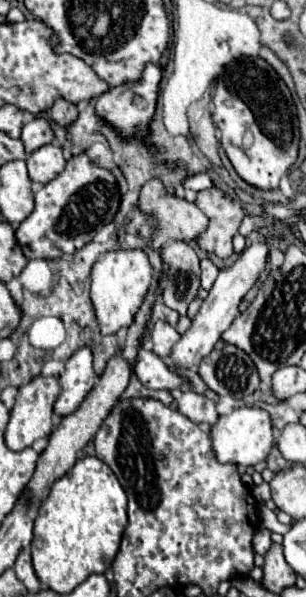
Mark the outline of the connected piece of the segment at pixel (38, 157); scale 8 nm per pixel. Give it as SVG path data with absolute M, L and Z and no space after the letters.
M52 142L32 152L30 158L26 158L26 164L28 164L30 180L46 184L54 176L58 176L58 172L62 172L62 168L66 166L66 160L62 156L62 148L56 142Z

